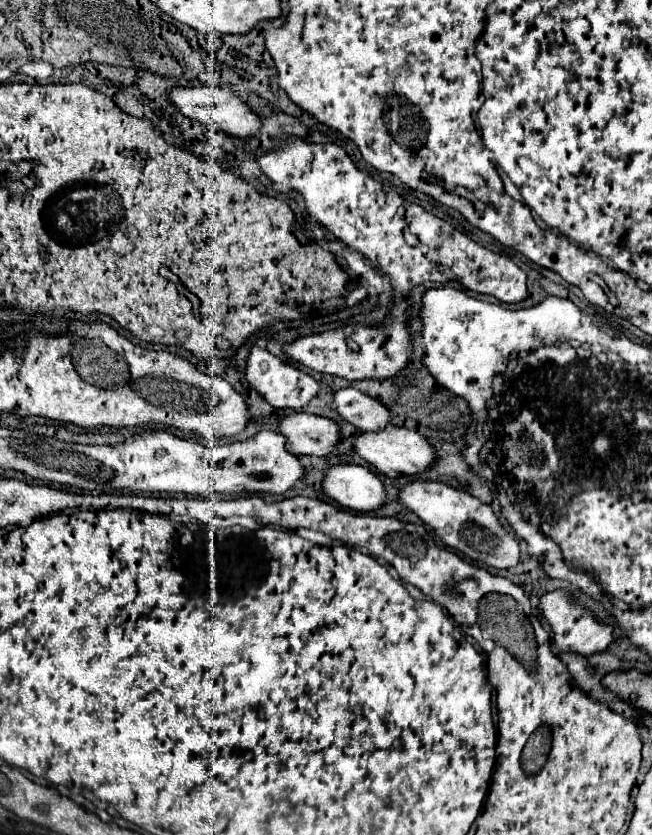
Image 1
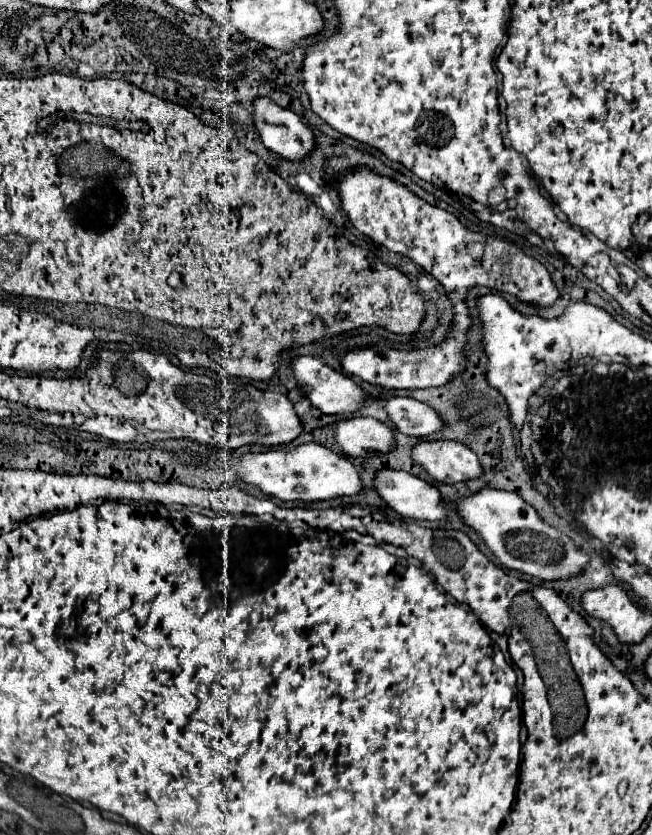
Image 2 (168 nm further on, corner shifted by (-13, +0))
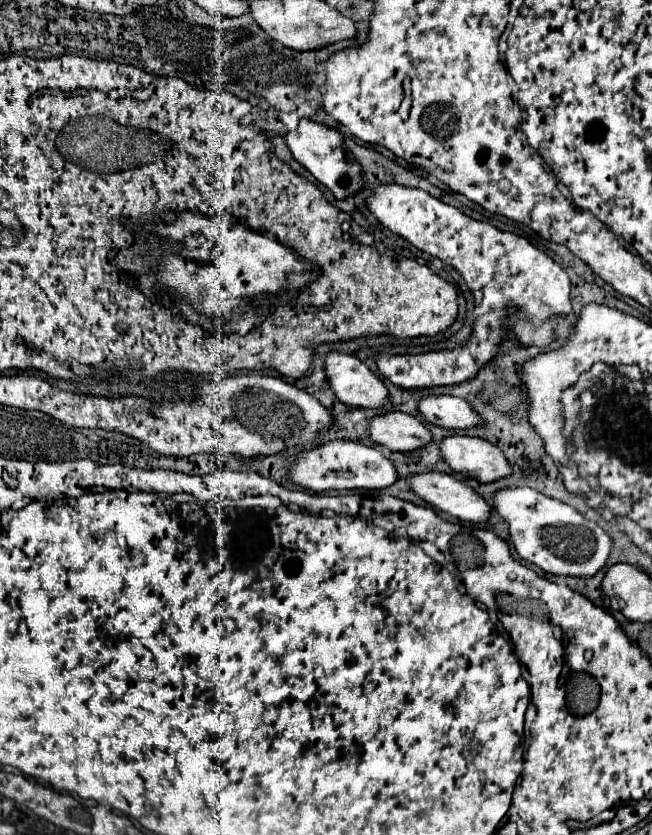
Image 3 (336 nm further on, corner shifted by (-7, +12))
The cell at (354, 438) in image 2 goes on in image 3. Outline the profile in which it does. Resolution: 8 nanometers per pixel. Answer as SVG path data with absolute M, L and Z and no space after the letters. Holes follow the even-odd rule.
M393 411L371 421L371 439L393 451L411 453L427 447L433 441L433 433L419 417Z

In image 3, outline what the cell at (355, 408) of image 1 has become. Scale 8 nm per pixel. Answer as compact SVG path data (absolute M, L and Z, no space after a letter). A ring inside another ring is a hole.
M429 395L419 401L423 417L445 429L471 429L483 425L479 413L463 399L449 395Z

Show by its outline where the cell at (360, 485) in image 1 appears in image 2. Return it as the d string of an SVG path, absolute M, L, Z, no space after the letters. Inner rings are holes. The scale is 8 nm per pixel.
M393 469L377 471L373 477L373 489L401 517L429 521L445 517L439 491L411 473Z

